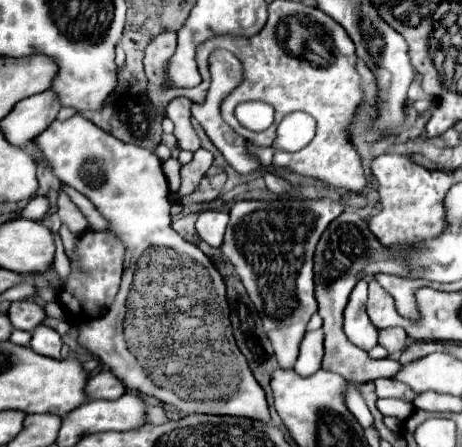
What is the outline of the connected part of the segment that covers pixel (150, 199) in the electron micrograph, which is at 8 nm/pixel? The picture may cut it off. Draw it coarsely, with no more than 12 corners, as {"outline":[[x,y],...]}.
{"outline":[[89,119],[37,139],[125,245],[79,343],[127,389],[271,423],[161,159]]}

